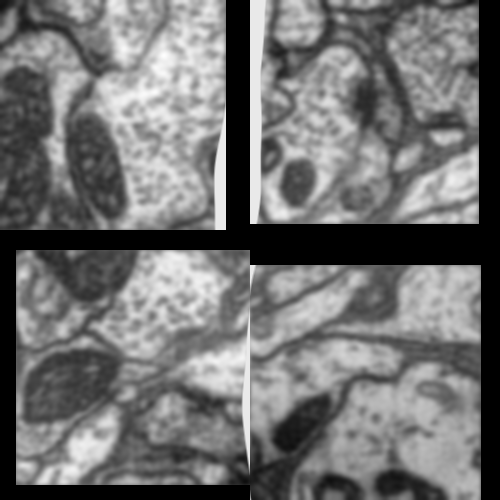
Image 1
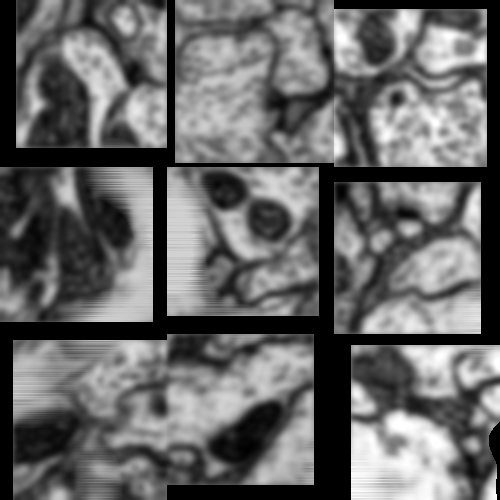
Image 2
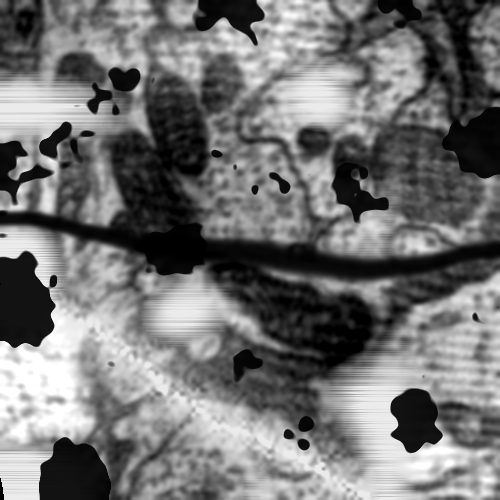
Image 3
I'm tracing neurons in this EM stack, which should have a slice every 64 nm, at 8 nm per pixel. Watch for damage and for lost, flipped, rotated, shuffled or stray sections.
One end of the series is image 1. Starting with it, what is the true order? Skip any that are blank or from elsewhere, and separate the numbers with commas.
1, 2, 3

